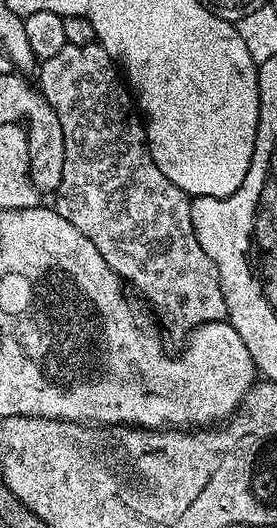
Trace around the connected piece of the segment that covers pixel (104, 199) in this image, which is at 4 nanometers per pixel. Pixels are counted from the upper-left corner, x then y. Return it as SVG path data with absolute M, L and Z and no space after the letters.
M98 44L90 46L67 45L65 48L61 48L61 52L57 52L57 56L46 59L42 66L38 71L38 74L40 74L37 86L43 97L46 98L47 103L53 108L53 112L57 112L57 120L61 120L61 136L65 140L65 168L61 172L61 184L53 194L53 198L55 198L53 209L61 216L65 216L65 220L69 220L69 224L73 224L73 228L77 228L77 232L81 232L81 236L89 236L90 242L93 243L93 248L97 248L97 252L101 252L101 256L105 256L105 264L109 264L109 268L113 268L113 272L120 280L126 283L132 291L135 289L159 313L160 320L169 329L190 332L196 326L206 322L224 321L227 318L225 296L221 292L217 268L213 264L213 260L209 260L209 256L203 251L197 236L193 232L191 198L181 188L177 188L177 184L173 184L173 180L165 180L161 168L157 168L151 151L147 149L147 131L144 119L133 101L132 91L128 89L124 79L121 77L121 70L115 59L110 58L103 51L102 46Z

